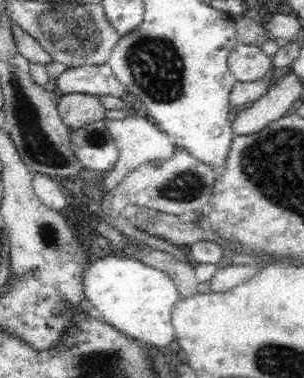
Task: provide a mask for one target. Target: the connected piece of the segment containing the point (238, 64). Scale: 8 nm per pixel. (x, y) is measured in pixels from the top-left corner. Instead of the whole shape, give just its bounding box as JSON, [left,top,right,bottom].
[227,43,272,82]

